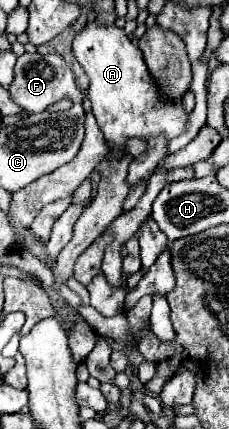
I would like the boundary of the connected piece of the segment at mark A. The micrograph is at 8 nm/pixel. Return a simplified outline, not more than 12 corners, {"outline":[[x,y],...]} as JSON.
{"outline":[[88,21],[72,49],[112,151],[184,133],[122,27]]}

